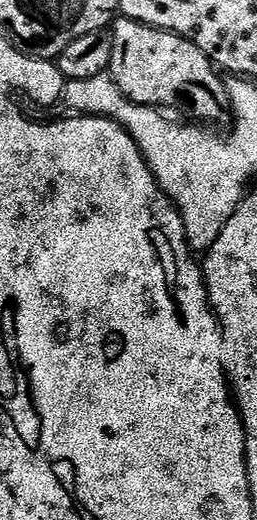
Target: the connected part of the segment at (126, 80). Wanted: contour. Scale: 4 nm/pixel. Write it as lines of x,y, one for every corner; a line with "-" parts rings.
122,16
114,19
110,31
113,60
109,73
117,88
121,88
129,100
167,112
187,110
188,119
202,120
215,128
222,127
219,126
222,122
232,121
231,97
227,94
224,75
205,56
205,52
197,48
197,44
179,34
158,30
155,26
146,26
144,22

